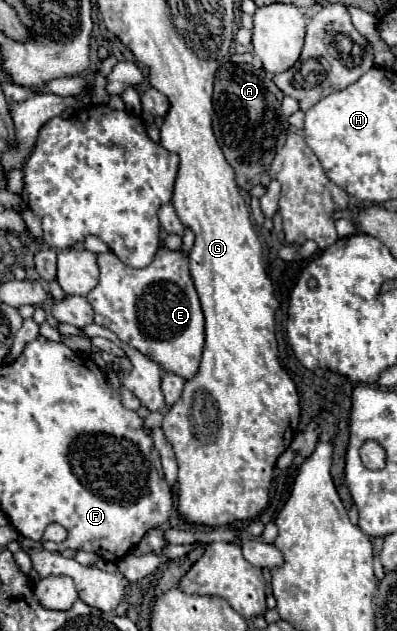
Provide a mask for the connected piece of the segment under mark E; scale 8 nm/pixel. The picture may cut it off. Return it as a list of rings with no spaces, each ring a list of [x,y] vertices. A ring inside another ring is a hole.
[[[161,244],[147,268],[131,268],[113,252],[99,254],[97,262],[101,278],[97,288],[87,294],[87,300],[95,310],[95,324],[115,332],[121,342],[155,360],[163,370],[185,380],[193,378],[199,370],[205,344],[205,322],[189,274],[189,258],[181,250],[173,252]]]

